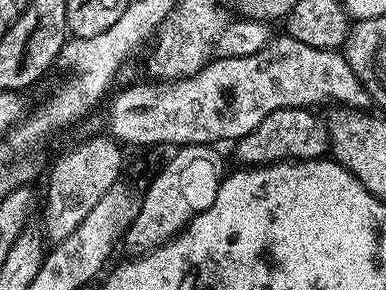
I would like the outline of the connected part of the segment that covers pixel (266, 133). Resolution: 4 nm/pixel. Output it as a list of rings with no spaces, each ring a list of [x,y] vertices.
[[[312,108],[271,111],[255,131],[243,135],[232,146],[233,153],[245,167],[271,165],[275,161],[316,161],[330,152],[329,126],[316,117]]]

